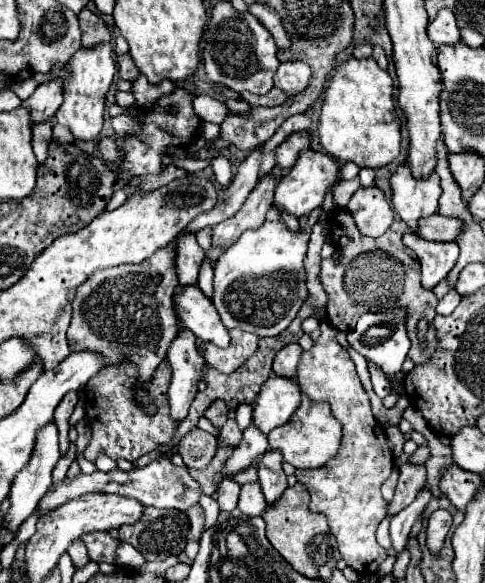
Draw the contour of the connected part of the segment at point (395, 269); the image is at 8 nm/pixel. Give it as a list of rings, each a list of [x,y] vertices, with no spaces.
[[[336,210],[328,222],[330,240],[340,252],[340,260],[334,258],[322,260],[322,272],[320,282],[326,288],[328,294],[328,306],[326,316],[328,322],[342,332],[354,330],[358,318],[366,312],[386,312],[392,308],[404,308],[406,310],[406,330],[408,338],[412,342],[408,358],[414,364],[426,364],[430,352],[420,352],[418,338],[416,338],[416,322],[420,318],[426,318],[430,324],[430,336],[436,336],[436,328],[432,328],[432,320],[436,316],[436,304],[438,298],[432,290],[424,290],[420,284],[420,264],[414,256],[410,256],[408,248],[402,244],[402,236],[406,232],[406,224],[402,220],[396,220],[386,234],[380,238],[362,236],[352,222],[352,218],[346,214],[346,210]]]

